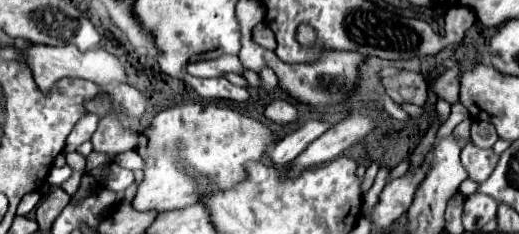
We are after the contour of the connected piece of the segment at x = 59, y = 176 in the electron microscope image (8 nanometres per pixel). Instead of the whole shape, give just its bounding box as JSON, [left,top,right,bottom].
[49,165,71,187]

